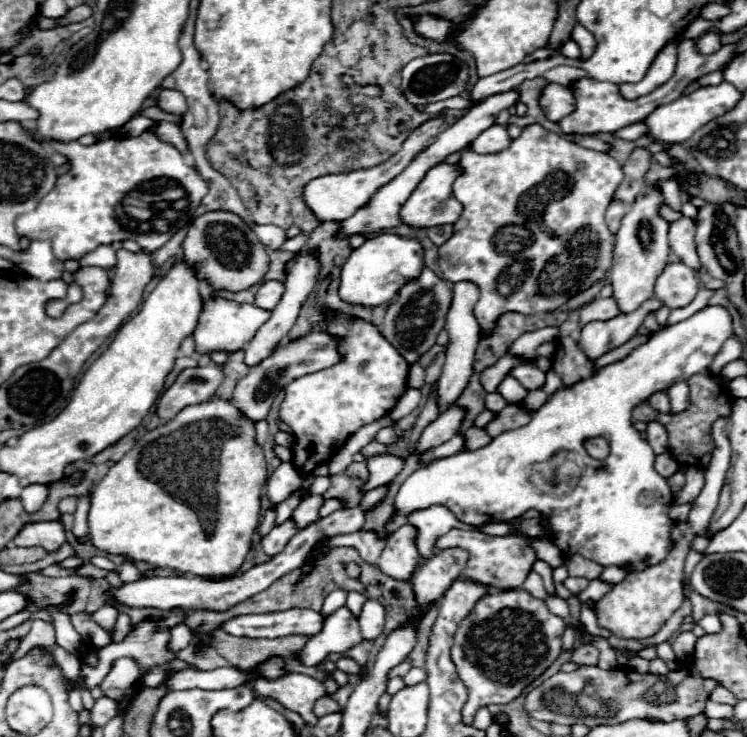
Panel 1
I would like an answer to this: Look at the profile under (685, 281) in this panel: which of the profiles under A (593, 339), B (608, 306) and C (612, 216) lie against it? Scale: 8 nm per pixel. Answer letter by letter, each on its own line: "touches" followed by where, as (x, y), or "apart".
A: touches (659, 299)
B: apart
C: apart

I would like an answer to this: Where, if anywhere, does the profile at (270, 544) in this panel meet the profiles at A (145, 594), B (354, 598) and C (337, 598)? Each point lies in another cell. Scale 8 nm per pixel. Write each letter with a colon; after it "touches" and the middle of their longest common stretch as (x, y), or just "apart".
A: touches (286, 544)
B: apart
C: apart

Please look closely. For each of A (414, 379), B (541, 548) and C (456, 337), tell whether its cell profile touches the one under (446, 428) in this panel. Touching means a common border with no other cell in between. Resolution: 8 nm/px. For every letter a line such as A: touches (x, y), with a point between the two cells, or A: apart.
A: apart
B: apart
C: touches (446, 408)

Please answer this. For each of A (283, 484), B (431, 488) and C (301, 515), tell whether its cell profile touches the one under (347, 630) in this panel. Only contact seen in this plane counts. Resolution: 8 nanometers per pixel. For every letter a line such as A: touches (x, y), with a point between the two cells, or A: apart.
A: apart
B: apart
C: apart

